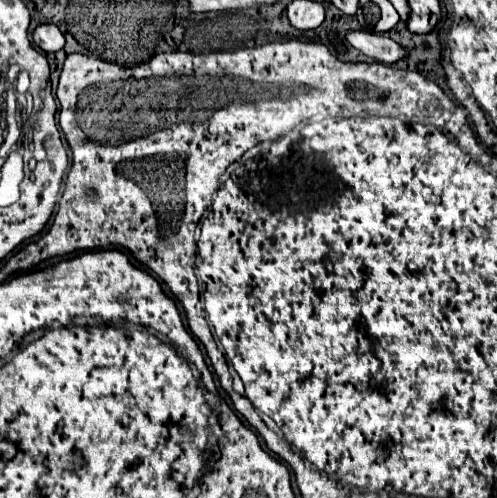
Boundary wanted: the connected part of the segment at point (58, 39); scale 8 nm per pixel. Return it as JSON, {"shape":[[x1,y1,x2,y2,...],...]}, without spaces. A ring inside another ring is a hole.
{"shape":[[40,24,34,30,34,42,44,50,44,52,56,52,64,46,64,36,54,24]]}

